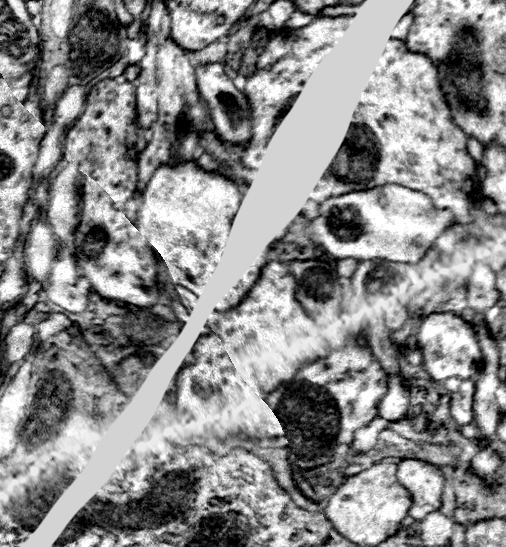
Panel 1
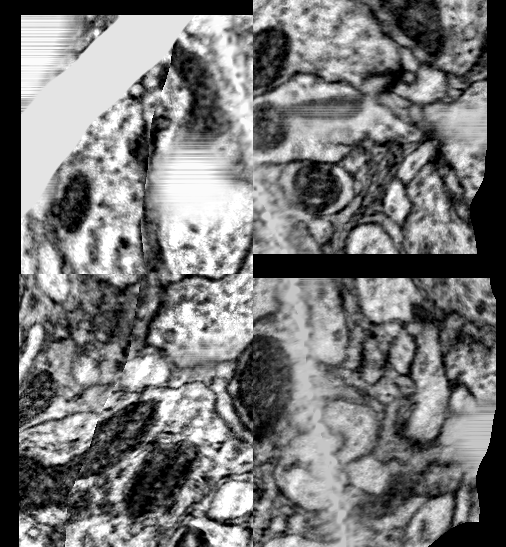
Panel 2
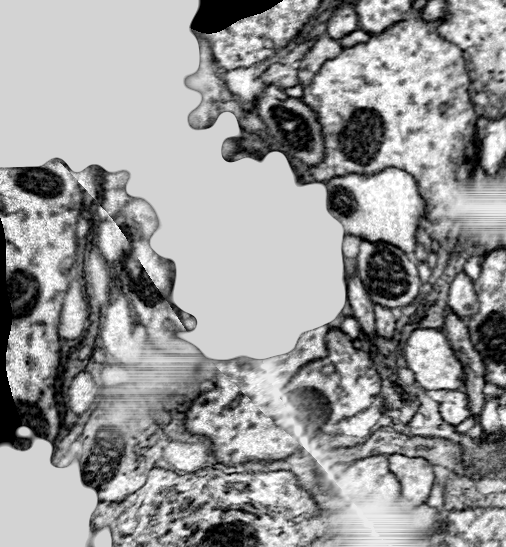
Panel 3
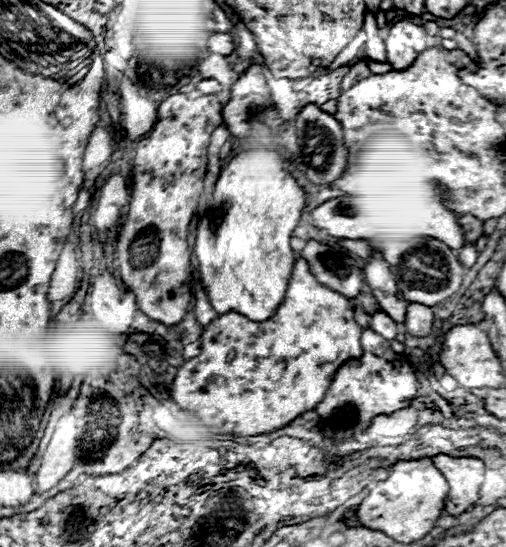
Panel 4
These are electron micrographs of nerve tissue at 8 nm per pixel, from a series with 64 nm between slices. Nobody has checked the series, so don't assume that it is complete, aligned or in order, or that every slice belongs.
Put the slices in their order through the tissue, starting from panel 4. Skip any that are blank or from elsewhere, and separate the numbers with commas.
4, 3, 1, 2

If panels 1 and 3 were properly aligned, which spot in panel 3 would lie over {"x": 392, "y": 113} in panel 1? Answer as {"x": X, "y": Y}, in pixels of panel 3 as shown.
{"x": 405, "y": 99}

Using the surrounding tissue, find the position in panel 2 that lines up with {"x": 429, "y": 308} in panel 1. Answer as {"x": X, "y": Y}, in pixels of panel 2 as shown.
{"x": 351, "y": 221}

